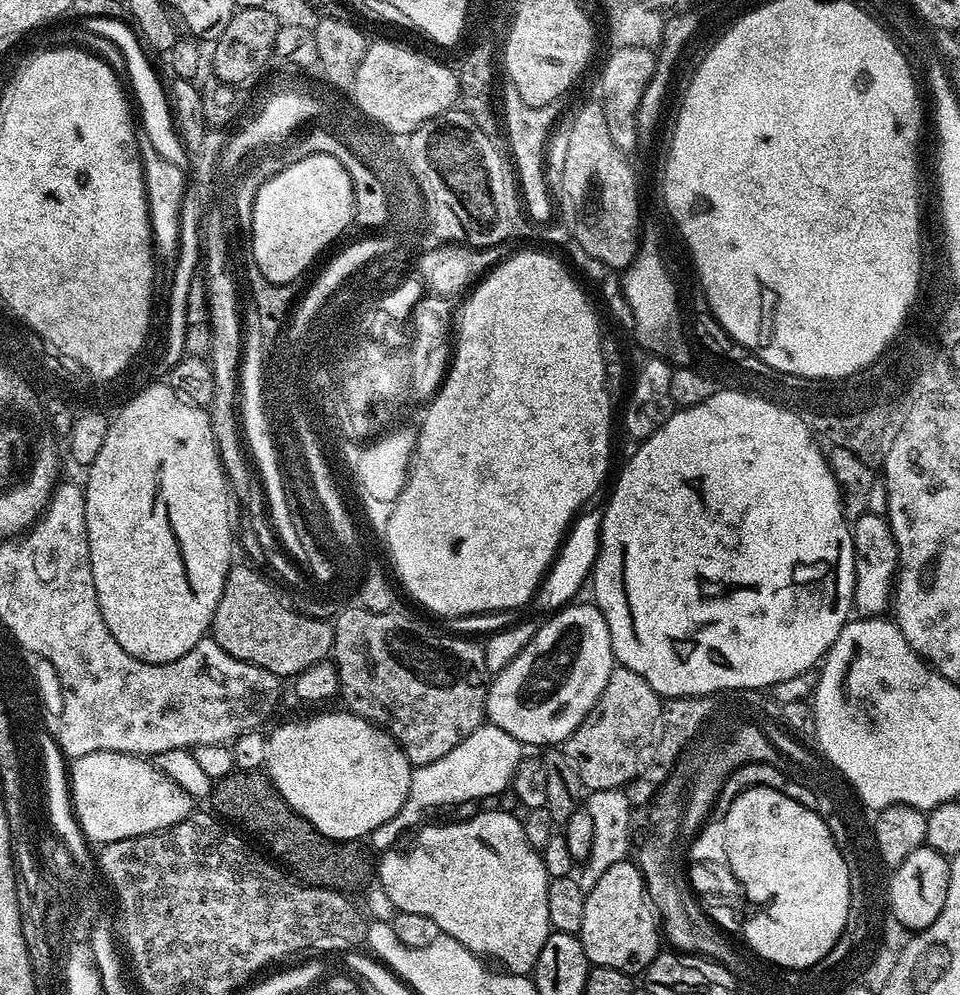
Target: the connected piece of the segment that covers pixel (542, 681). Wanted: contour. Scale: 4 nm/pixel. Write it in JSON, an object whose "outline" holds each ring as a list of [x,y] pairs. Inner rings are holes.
{"outline":[[[572,602],[559,611],[553,611],[547,617],[549,620],[537,627],[534,638],[526,642],[522,654],[518,654],[518,658],[514,658],[510,666],[506,666],[491,677],[486,698],[487,723],[506,730],[506,734],[510,734],[510,738],[517,740],[522,746],[563,745],[599,702],[602,690],[606,690],[606,682],[614,667],[610,630],[606,626],[606,618],[595,603],[578,603]]]}

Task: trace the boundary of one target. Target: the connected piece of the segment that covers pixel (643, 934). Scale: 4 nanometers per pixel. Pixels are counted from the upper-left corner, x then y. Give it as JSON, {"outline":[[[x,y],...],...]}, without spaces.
{"outline":[[[631,859],[610,866],[610,870],[606,870],[602,878],[598,878],[596,885],[587,889],[584,901],[586,910],[582,914],[582,926],[578,935],[586,950],[589,965],[614,967],[629,974],[643,973],[662,950],[662,936],[658,931],[656,910],[652,906],[652,901],[648,899],[648,888],[644,885],[644,876],[640,873],[639,867]]]}

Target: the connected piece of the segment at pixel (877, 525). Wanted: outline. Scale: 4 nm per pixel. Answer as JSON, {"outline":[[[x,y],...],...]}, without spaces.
{"outline":[[[867,510],[851,525],[852,545],[854,546],[854,594],[852,607],[860,618],[880,618],[889,611],[894,600],[898,562],[898,546],[894,542],[892,527],[887,519],[874,510]]]}

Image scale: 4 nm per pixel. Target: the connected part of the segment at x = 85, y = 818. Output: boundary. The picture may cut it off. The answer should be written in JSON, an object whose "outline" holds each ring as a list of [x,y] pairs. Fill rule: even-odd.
{"outline":[[[95,752],[75,757],[70,764],[70,791],[80,829],[96,846],[160,832],[182,822],[194,810],[193,797],[188,796],[186,790],[182,790],[182,786],[175,784],[165,772],[161,772],[151,759],[129,756],[126,752]]]}

